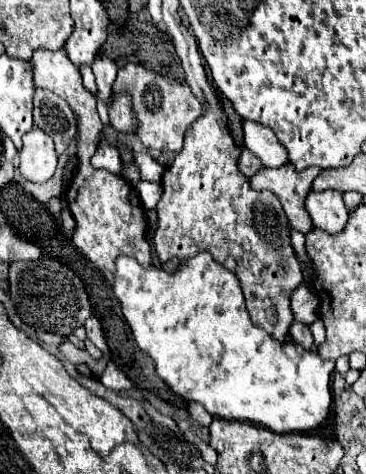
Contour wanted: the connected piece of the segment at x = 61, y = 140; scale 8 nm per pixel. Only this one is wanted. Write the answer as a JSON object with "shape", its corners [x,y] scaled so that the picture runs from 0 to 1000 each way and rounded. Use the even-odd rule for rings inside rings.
{"shape":[[[123,188],[96,192],[90,255],[96,255],[96,268],[107,268],[128,285],[139,285],[161,327],[189,310],[189,302],[210,276],[205,243],[199,243],[194,226],[167,205],[156,205]]]}

